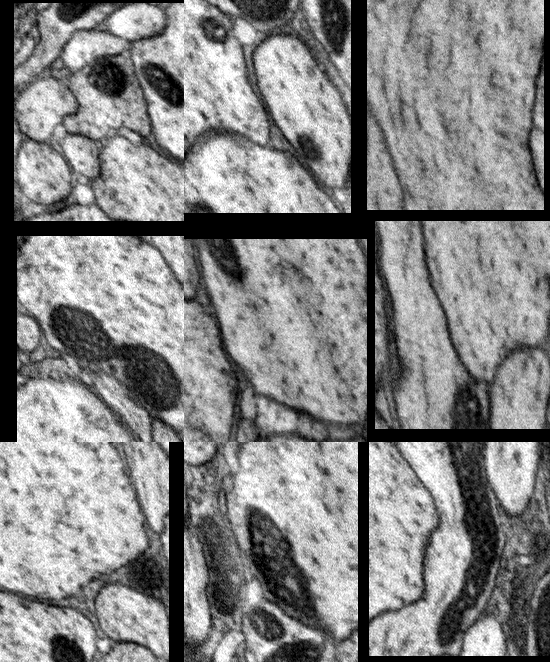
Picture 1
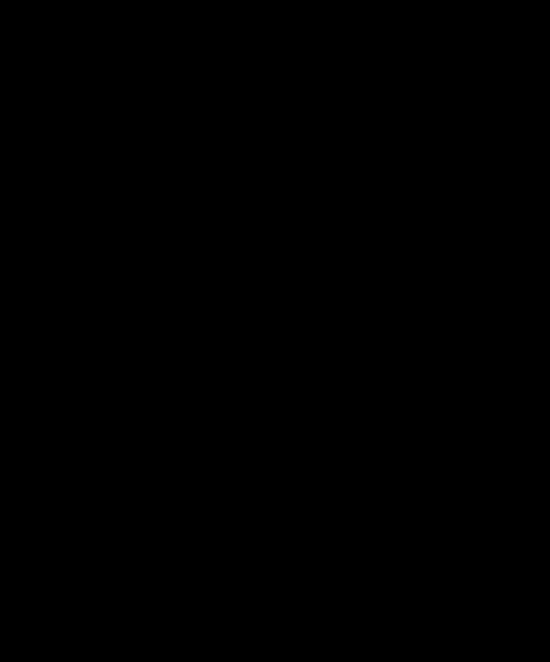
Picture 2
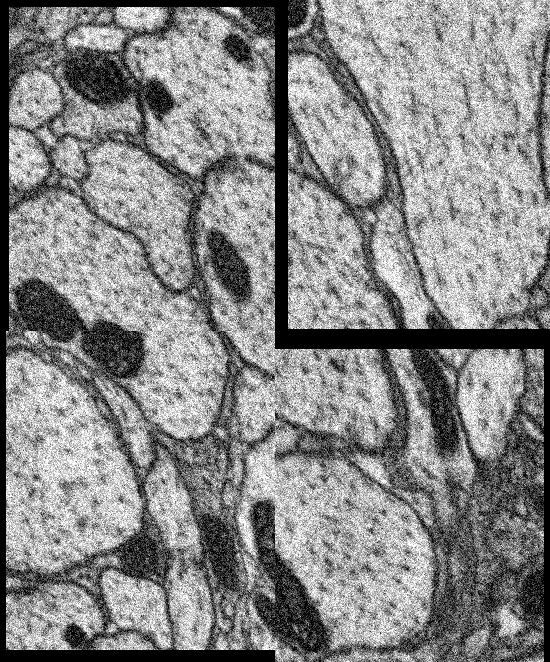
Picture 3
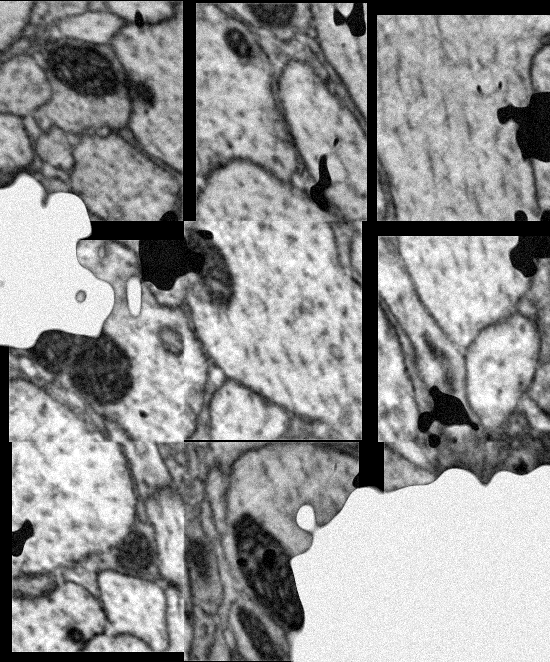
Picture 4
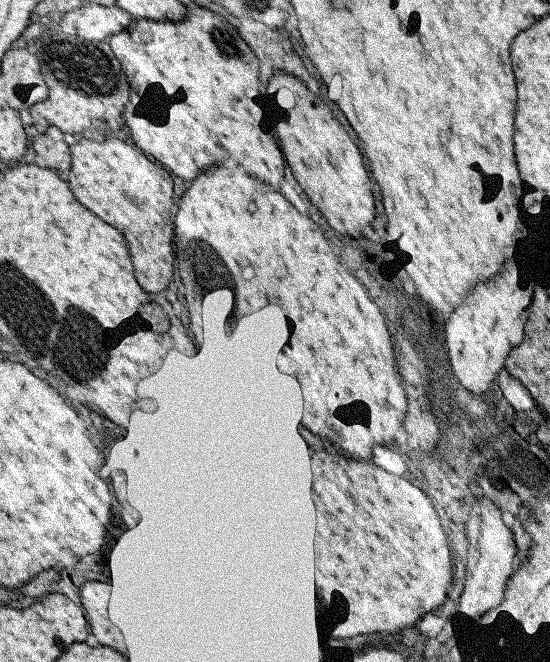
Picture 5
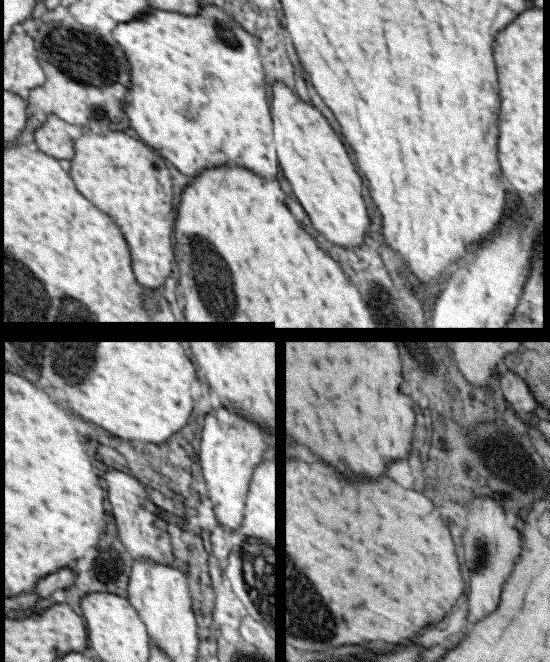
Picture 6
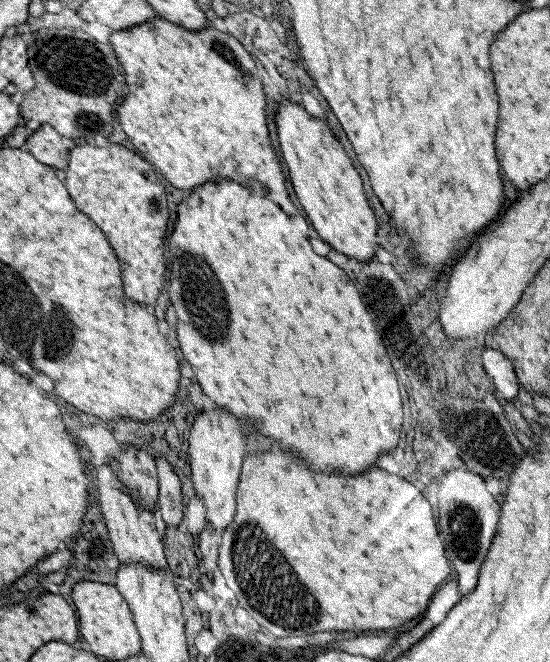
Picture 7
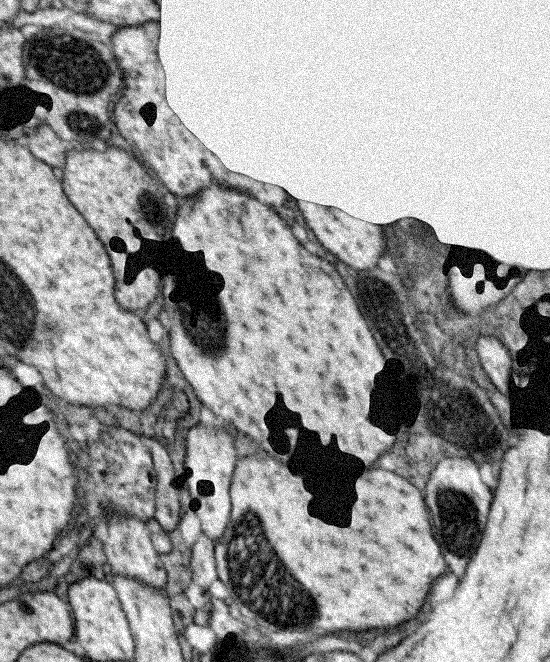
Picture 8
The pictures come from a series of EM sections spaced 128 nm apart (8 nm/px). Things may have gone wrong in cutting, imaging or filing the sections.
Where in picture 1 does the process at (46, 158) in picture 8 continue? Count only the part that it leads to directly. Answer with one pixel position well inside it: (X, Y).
(83, 154)

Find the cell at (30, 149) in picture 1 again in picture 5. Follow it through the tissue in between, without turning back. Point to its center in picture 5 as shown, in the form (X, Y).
(0, 132)

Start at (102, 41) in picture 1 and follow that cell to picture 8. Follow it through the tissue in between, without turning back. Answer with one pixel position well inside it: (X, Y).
(122, 7)

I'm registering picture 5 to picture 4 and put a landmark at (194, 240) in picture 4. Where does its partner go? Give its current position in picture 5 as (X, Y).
(199, 242)

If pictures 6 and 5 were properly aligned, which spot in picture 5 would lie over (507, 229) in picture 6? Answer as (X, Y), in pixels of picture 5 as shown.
(515, 233)

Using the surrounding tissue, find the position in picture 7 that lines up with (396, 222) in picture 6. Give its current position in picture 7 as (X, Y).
(404, 226)

